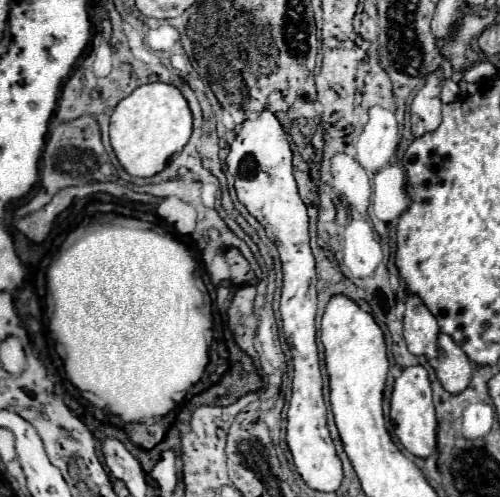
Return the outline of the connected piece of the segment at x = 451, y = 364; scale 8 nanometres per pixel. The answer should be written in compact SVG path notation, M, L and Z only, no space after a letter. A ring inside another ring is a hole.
M445 334L439 336L439 358L435 362L435 374L441 386L451 394L461 394L461 390L469 386L469 378L473 376L473 364L453 342L453 338Z

